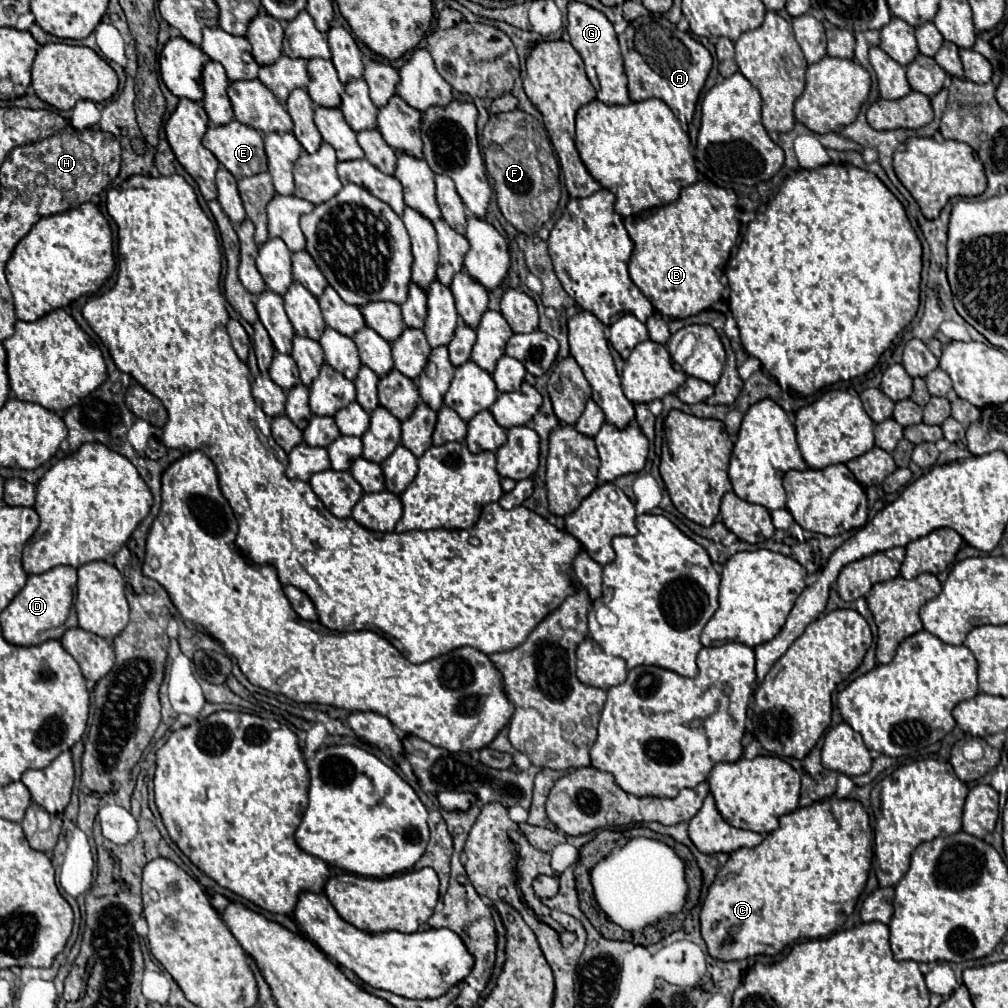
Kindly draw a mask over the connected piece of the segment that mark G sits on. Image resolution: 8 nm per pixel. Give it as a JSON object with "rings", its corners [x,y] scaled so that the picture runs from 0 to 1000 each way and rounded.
{"rings":[[[565,2],[563,4],[563,26],[562,32],[565,34],[565,44],[571,48],[571,52],[577,56],[581,63],[581,73],[585,79],[585,67],[591,71],[593,79],[593,99],[599,103],[625,103],[623,87],[621,87],[621,73],[619,63],[611,40],[611,32],[607,22],[591,8],[579,4],[579,2]]]}

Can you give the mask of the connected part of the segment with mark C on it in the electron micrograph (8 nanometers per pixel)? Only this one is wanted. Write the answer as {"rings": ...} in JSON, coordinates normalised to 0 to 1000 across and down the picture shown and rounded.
{"rings":[[[823,790],[774,812],[774,819],[750,841],[734,841],[712,863],[696,897],[694,917],[702,946],[712,952],[736,952],[742,948],[774,946],[782,937],[802,931],[817,931],[833,921],[845,907],[859,879],[865,859],[865,821],[859,802],[851,794]]]}

